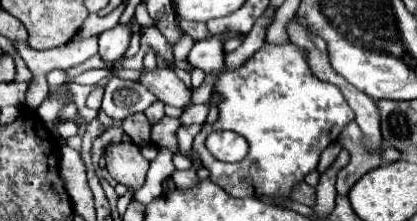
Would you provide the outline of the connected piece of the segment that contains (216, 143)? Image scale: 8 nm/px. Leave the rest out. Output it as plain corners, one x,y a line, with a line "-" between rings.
217,131
211,133
205,141
209,153
219,159
219,161
227,161
227,163
237,163
247,155
247,143
241,135
231,133
231,131

